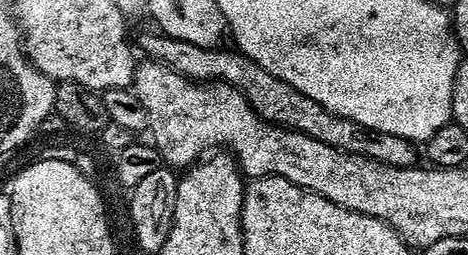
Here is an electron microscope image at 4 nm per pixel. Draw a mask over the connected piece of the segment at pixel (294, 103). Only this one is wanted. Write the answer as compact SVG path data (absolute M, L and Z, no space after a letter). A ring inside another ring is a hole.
M153 32L140 34L138 41L148 56L158 60L155 62L161 63L165 68L176 70L192 81L206 83L213 79L218 83L237 85L239 91L248 99L250 106L271 125L281 125L284 129L297 129L298 132L312 139L320 139L320 143L328 143L328 147L336 147L346 153L358 153L361 157L372 157L385 165L410 167L415 164L415 146L411 142L400 135L388 135L384 131L364 127L347 117L336 116L320 103L316 103L316 99L308 99L308 95L284 83L284 79L264 71L251 57L246 57L233 48L230 48L231 50L222 49L223 47L205 49L196 43L178 41L161 32Z

